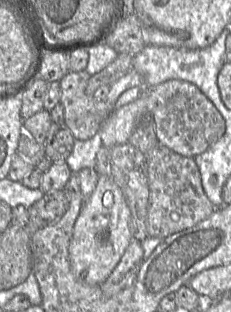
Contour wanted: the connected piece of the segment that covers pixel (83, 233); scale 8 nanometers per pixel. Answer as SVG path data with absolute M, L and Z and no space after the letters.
M101 175L94 191L75 221L69 243L69 261L74 276L88 285L100 285L118 264L133 237L131 212L120 188L112 179Z

